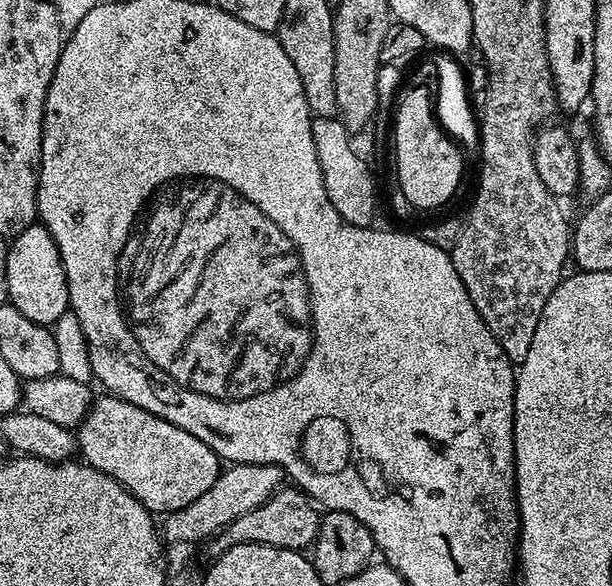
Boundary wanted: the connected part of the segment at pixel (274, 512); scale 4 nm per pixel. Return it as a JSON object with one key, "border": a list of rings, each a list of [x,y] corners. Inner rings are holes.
{"border":[[[281,489],[272,499],[258,505],[252,512],[240,515],[237,520],[234,520],[211,540],[210,546],[213,547],[213,552],[225,551],[239,543],[265,543],[275,547],[285,547],[291,551],[311,548],[316,542],[316,534],[319,532],[321,512],[303,491],[291,490]]]}

